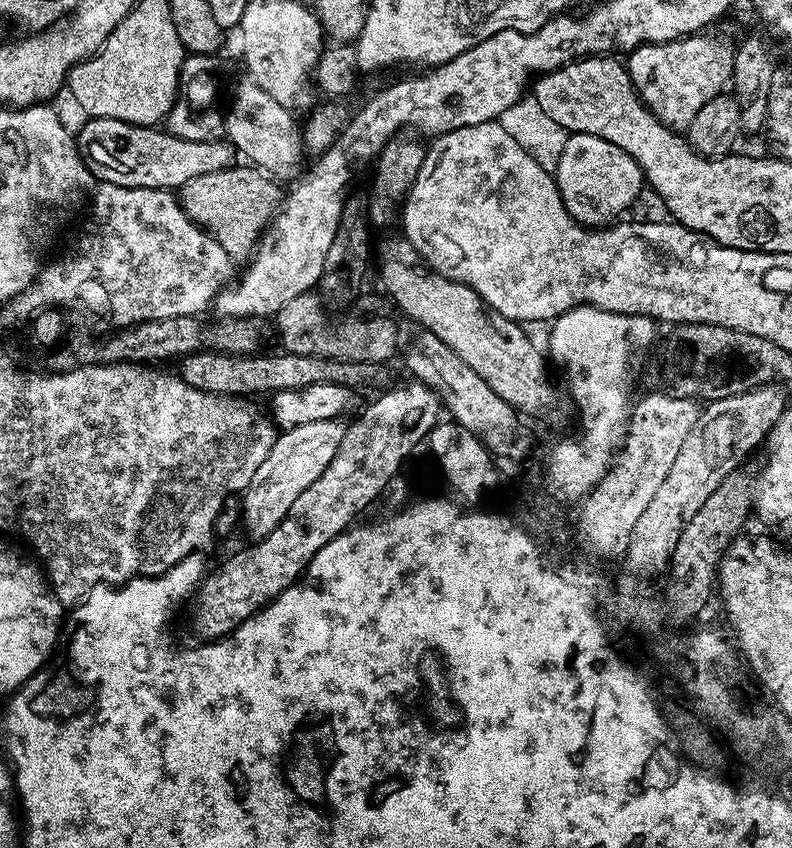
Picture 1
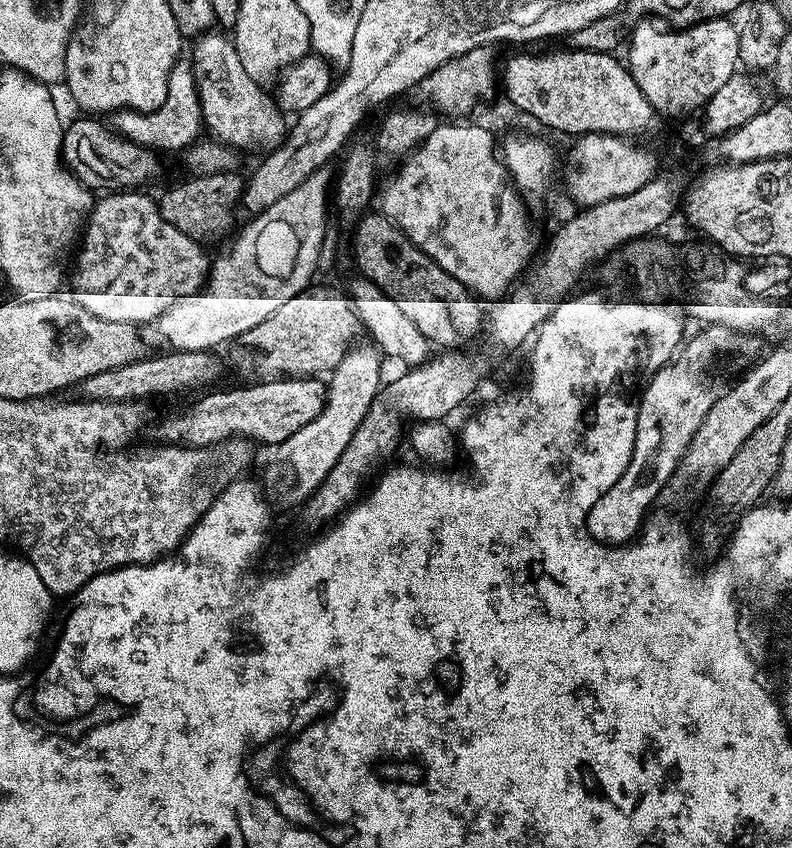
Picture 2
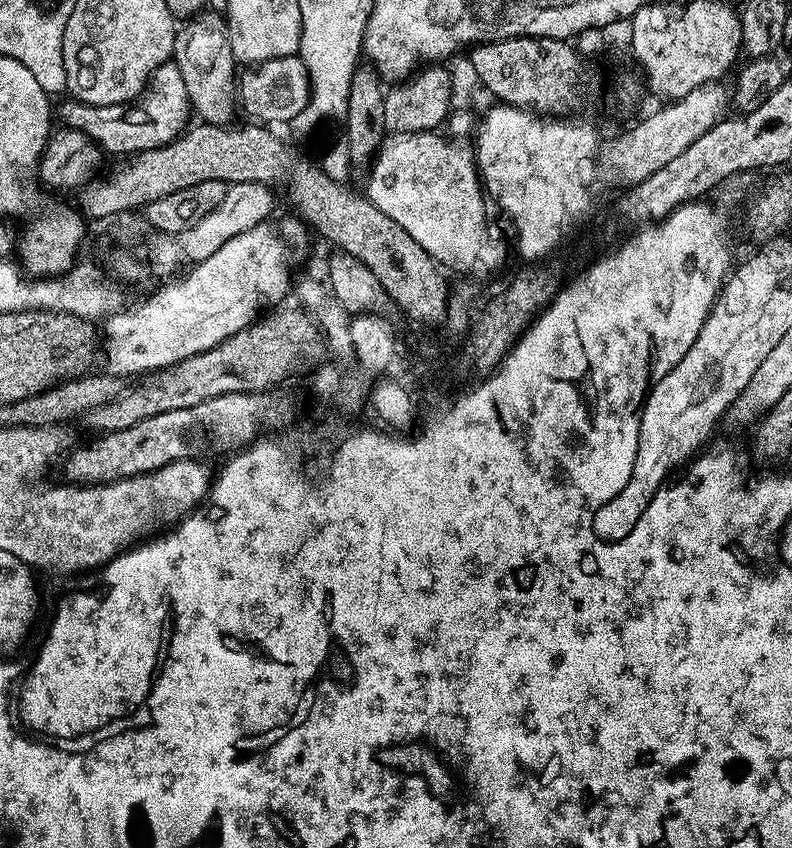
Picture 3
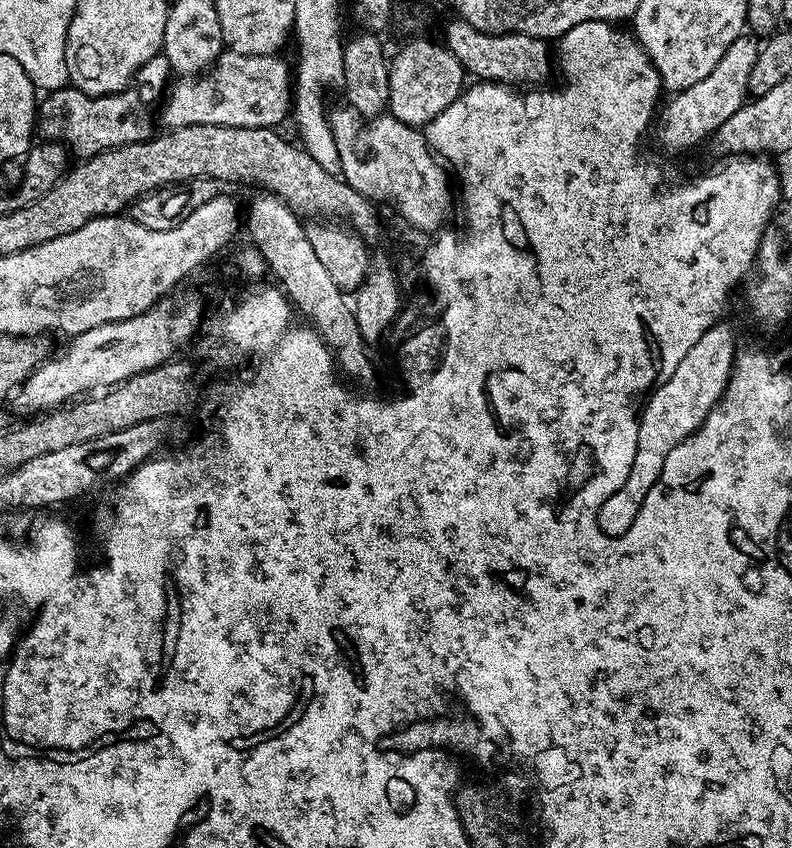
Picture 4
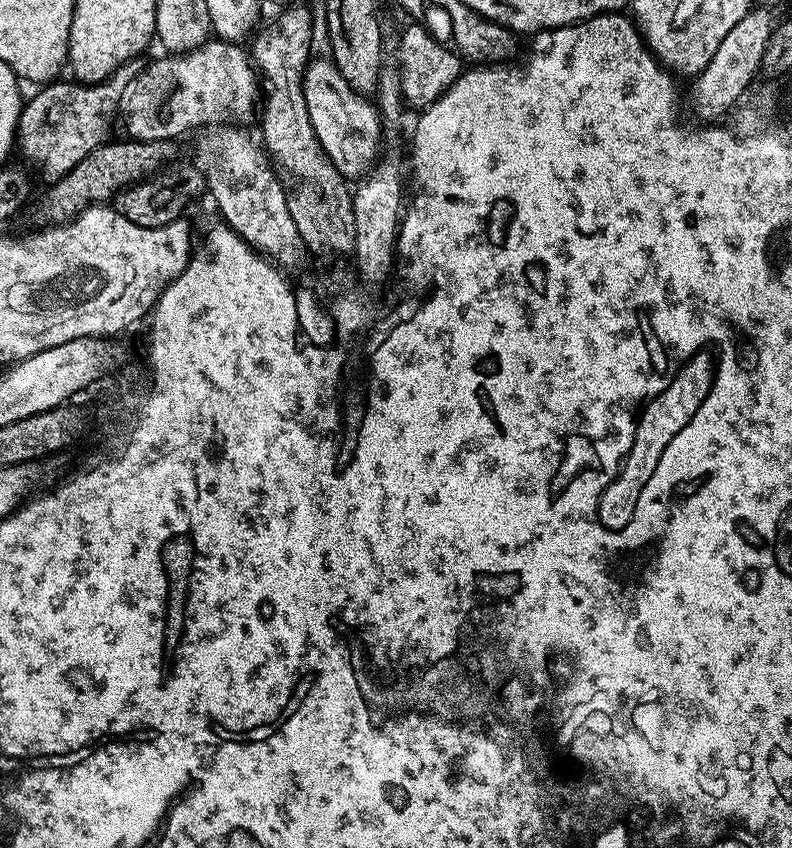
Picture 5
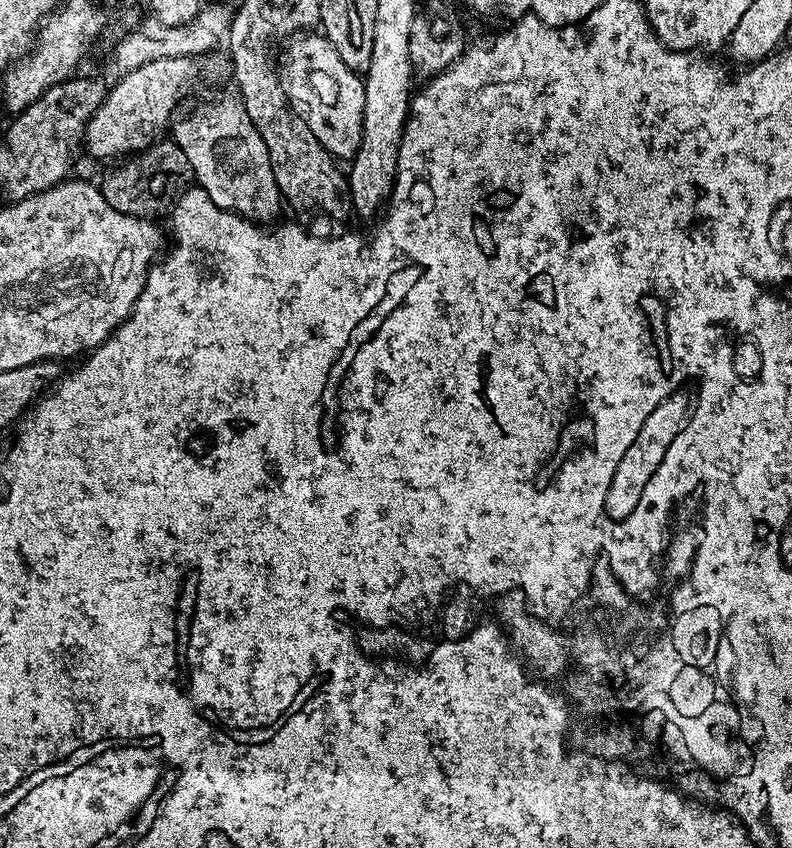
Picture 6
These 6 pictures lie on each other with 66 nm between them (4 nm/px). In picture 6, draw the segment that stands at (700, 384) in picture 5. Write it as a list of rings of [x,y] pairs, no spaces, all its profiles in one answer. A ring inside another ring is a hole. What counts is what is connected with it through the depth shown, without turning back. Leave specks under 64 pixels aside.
[[[677,390],[663,399],[650,412],[650,417],[646,418],[642,429],[638,430],[637,437],[634,438],[626,453],[622,454],[622,459],[618,462],[614,478],[611,479],[610,489],[606,492],[606,500],[603,503],[606,514],[611,520],[624,521],[634,512],[638,502],[641,501],[642,494],[645,493],[650,478],[661,465],[666,450],[687,421],[690,412],[690,398],[688,400],[685,394],[685,391]]]

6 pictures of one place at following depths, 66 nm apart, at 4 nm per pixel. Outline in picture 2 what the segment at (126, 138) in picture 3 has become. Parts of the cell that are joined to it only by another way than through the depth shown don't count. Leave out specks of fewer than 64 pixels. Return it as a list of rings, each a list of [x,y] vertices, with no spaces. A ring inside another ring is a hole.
[[[182,56],[172,67],[167,82],[166,100],[162,106],[150,112],[120,109],[111,115],[110,124],[123,137],[153,150],[177,150],[180,152],[195,143],[201,137],[204,125],[191,59]]]

